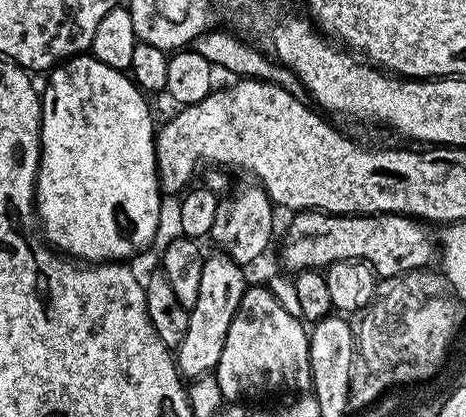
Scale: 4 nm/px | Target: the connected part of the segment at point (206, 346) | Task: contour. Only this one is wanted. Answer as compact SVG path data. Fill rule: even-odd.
M214 253L214 256L206 259L204 273L200 275L200 294L196 297L196 305L190 308L188 334L176 348L179 375L193 381L201 375L211 374L218 366L220 353L224 349L224 337L228 337L228 325L232 325L232 317L236 317L236 309L246 289L243 264L221 253Z

